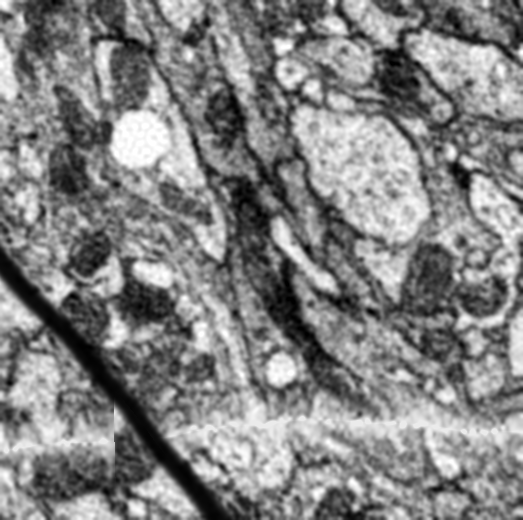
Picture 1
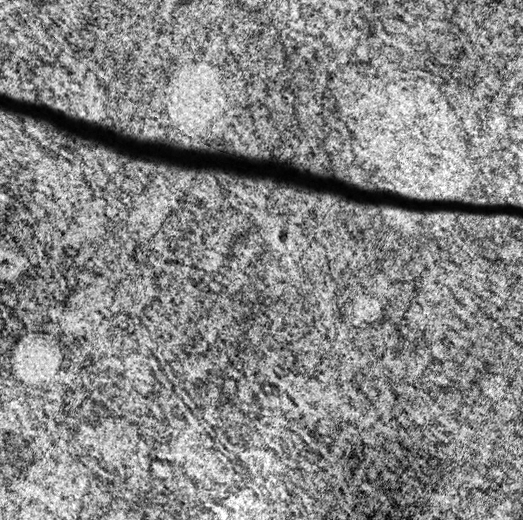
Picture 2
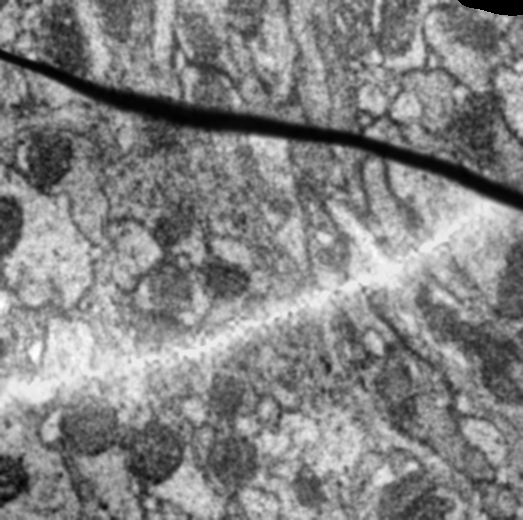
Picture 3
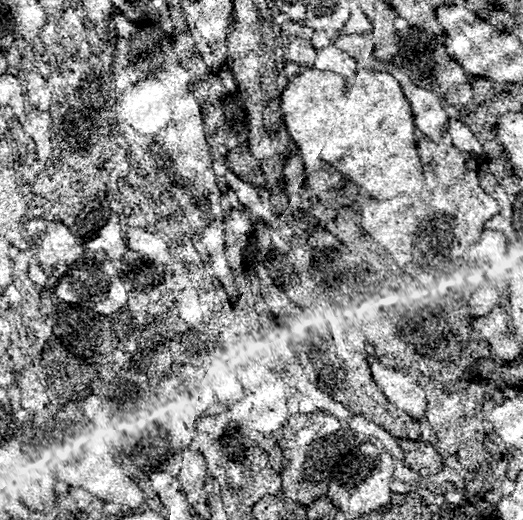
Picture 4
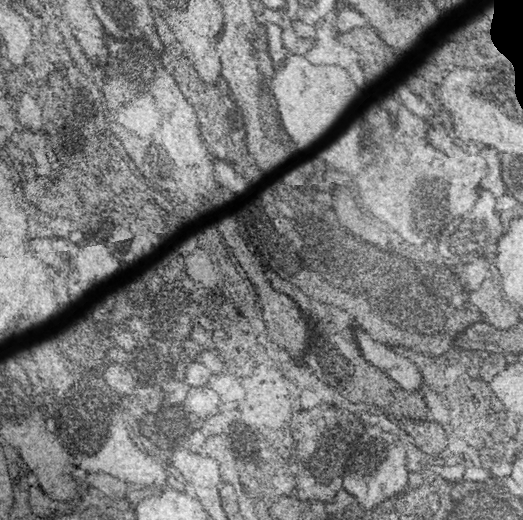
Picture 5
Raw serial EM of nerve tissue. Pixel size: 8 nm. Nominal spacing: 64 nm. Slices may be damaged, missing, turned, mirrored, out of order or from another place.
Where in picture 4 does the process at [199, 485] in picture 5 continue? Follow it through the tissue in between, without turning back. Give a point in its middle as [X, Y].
[190, 467]

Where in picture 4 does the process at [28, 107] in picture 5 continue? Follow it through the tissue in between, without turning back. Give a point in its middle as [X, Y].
[39, 94]

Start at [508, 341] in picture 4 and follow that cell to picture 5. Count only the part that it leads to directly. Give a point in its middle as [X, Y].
[494, 309]

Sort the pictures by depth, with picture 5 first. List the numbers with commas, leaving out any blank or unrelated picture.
5, 4, 3, 2, 1

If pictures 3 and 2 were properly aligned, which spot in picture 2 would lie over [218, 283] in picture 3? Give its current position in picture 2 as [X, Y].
[234, 232]

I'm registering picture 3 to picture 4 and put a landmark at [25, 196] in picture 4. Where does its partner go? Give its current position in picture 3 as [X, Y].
[110, 197]

